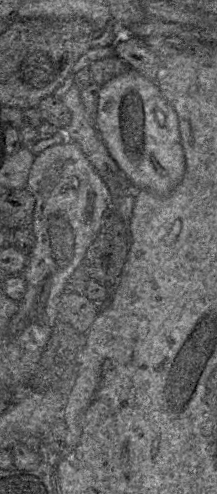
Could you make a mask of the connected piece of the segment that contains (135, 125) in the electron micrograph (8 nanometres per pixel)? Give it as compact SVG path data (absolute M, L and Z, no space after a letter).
M129 69L101 85L95 128L135 191L146 189L159 195L167 195L181 182L185 173L185 157L178 117L155 82Z

